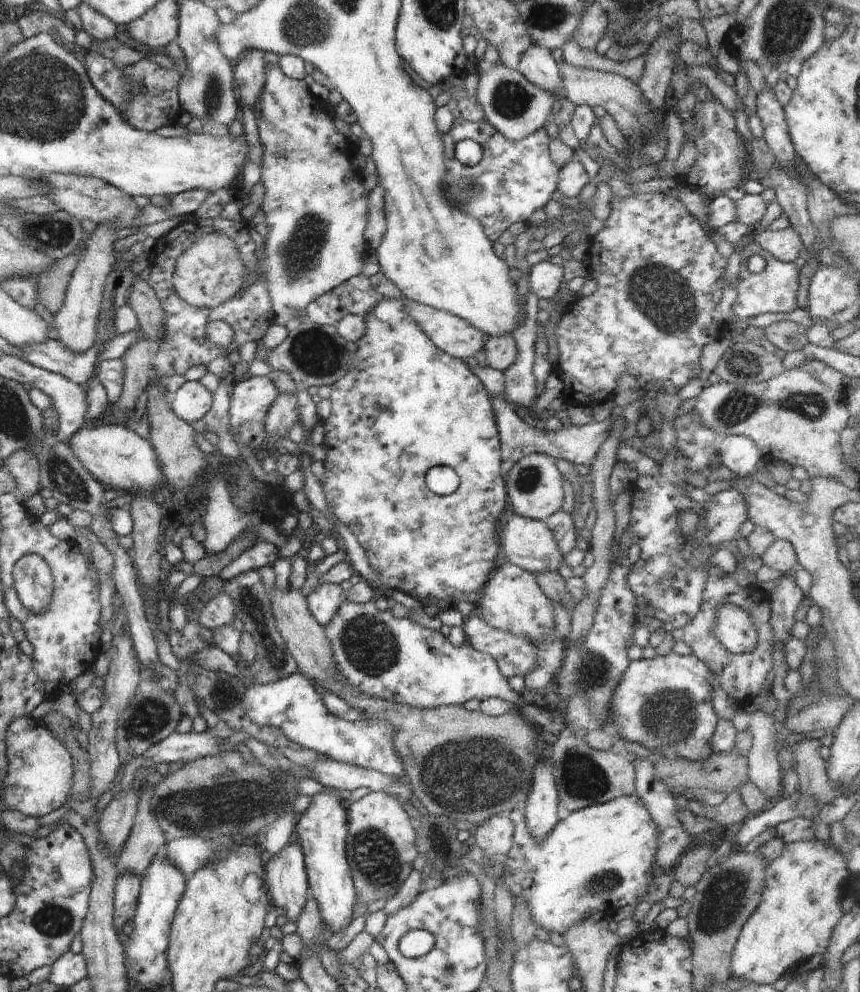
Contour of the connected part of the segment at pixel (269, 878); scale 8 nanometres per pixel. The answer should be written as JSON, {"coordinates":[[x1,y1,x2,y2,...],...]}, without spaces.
{"coordinates":[[299,840,289,843,282,850,278,850,276,856,266,857,265,861,266,885,271,903,286,912,287,921,293,923,294,920,298,921,304,911,307,898,310,896,310,886,301,843]]}

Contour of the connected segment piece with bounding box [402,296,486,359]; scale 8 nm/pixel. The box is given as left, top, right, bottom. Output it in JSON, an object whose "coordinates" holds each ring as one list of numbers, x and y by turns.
{"coordinates":[[403,296,402,300,406,302,408,318,414,318,422,326,422,330,439,350,458,359,474,357,480,350,484,350,486,336,470,322]]}

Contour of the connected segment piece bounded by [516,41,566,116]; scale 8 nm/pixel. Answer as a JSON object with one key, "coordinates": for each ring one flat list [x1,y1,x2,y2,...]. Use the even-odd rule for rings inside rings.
{"coordinates":[[534,41,526,52,522,54,520,58,520,64,516,68,517,72,520,72,529,82,532,82,538,88,542,90,548,90,552,94,558,94,560,100,552,106,552,114,557,116,562,107,562,99,565,98,566,92,561,79,561,71,556,63,556,60,552,58,550,50,539,46]]}

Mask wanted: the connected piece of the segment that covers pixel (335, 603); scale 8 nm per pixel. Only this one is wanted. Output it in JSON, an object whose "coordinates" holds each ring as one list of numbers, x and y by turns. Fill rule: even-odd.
{"coordinates":[[324,582,318,584,312,592,306,596,306,601,312,617,322,626,328,624,340,604,344,601,344,591,338,584]]}

